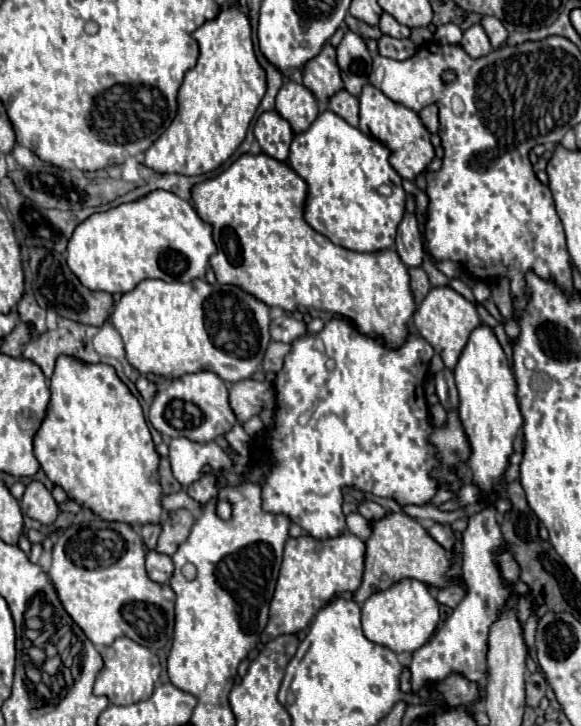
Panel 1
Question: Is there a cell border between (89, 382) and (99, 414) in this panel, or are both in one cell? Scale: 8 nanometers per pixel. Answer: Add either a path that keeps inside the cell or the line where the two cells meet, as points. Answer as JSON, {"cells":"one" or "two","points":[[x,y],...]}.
{"cells":"one","points":[[98,398]]}

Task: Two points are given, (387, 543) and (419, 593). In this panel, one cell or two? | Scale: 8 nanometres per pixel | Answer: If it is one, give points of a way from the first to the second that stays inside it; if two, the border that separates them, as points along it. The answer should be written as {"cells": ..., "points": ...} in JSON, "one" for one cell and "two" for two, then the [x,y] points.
{"cells":"two","points":[[373,595],[392,588],[393,584],[397,584],[397,582],[401,582],[404,579],[419,580],[419,582],[426,584],[433,592]]}

